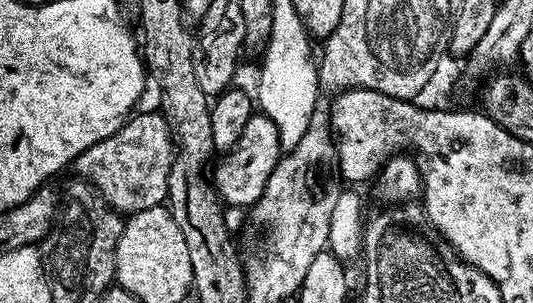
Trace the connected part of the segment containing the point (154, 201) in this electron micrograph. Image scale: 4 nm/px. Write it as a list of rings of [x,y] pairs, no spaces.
[[[161,111],[140,113],[131,115],[116,134],[101,139],[96,145],[82,151],[72,165],[73,171],[76,170],[75,175],[93,185],[95,191],[104,196],[106,203],[120,214],[133,214],[156,208],[167,199],[168,178],[174,161],[174,139]]]

